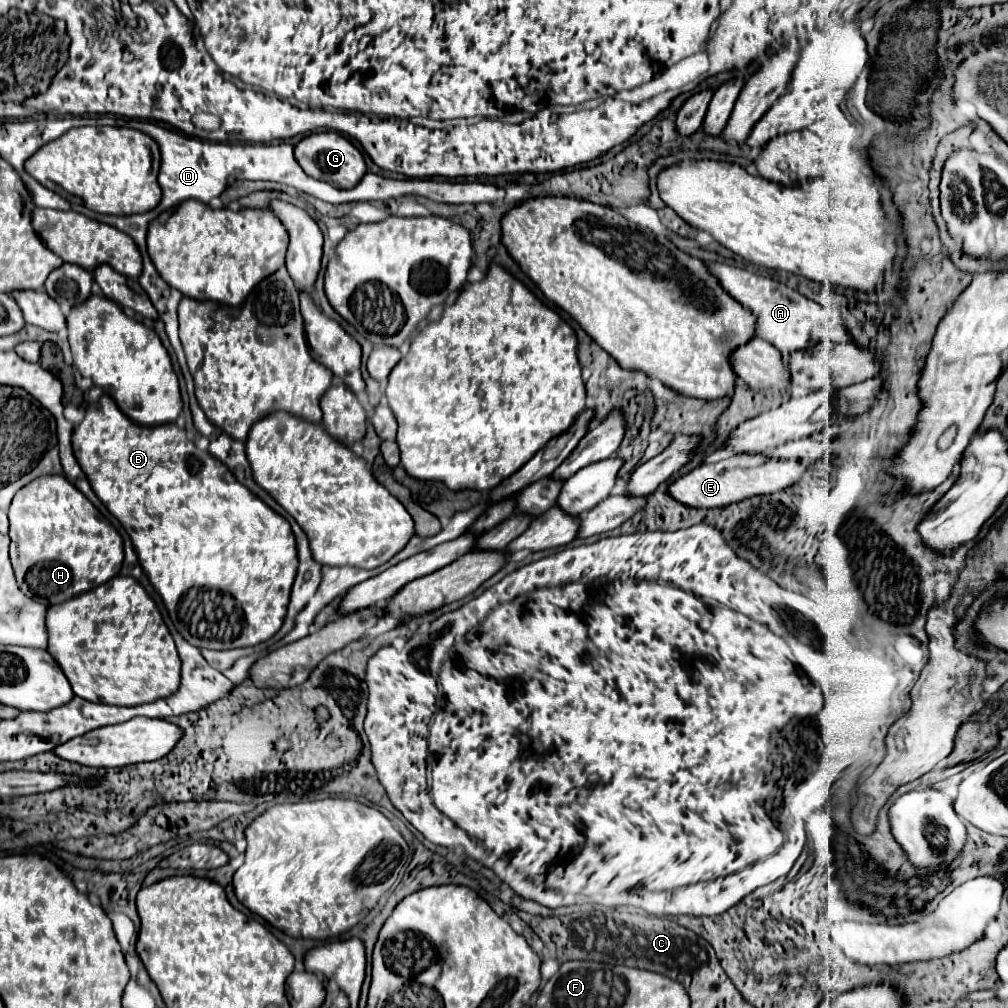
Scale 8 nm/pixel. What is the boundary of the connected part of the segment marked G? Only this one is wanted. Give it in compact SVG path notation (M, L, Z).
M332 130L316 132L316 134L302 138L294 146L294 154L296 154L298 164L302 166L302 170L308 176L312 176L316 180L324 180L336 188L352 188L366 174L366 162L364 162L364 156L360 154L360 150L348 138L344 138L342 134L332 132Z

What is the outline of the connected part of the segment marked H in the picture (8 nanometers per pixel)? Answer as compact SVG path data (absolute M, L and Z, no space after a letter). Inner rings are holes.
M40 476L20 488L10 504L10 538L16 542L16 562L14 562L14 574L18 580L20 590L44 604L54 606L64 600L70 600L86 590L92 590L110 578L114 578L124 560L124 546L122 538L116 532L116 528L94 508L94 504L76 490L64 476Z

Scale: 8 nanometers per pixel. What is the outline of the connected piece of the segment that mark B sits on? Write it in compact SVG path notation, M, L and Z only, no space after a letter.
M102 394L96 404L90 404L86 408L84 420L74 428L74 432L72 432L72 448L74 448L74 456L76 456L78 464L80 464L80 468L84 470L84 474L86 474L92 490L96 492L96 496L110 510L110 514L120 520L124 530L130 534L132 544L134 544L136 554L138 554L138 560L140 560L146 576L150 578L152 586L162 596L162 600L166 604L166 610L168 610L176 630L192 646L210 648L210 650L230 650L230 648L254 646L254 644L266 642L268 638L272 638L280 630L280 626L284 622L284 616L286 616L290 588L292 588L292 582L296 578L296 568L298 568L298 562L296 562L296 540L294 540L294 534L290 530L290 524L286 522L286 518L282 518L272 508L268 508L258 496L254 496L246 486L242 486L218 458L212 458L208 452L198 450L194 446L194 442L188 440L184 428L178 428L174 422L172 424L160 424L160 426L138 426L138 422L132 422L116 406L116 402L108 394Z

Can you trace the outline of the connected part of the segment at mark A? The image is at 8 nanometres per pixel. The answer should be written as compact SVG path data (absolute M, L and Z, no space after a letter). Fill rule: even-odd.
M706 262L706 266L708 270L712 270L712 274L716 274L720 286L724 286L724 290L732 294L732 298L736 298L746 310L750 310L756 316L758 336L770 342L782 354L806 348L810 338L830 338L832 342L850 342L850 336L842 326L842 318L838 310L822 308L818 302L808 300L800 292L772 278L764 278L748 270L720 264L720 262Z

